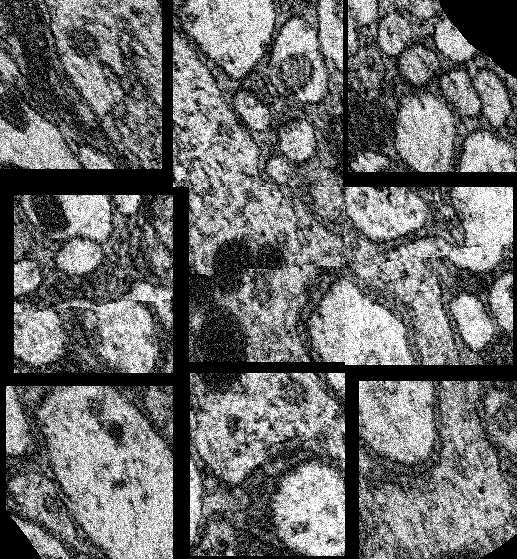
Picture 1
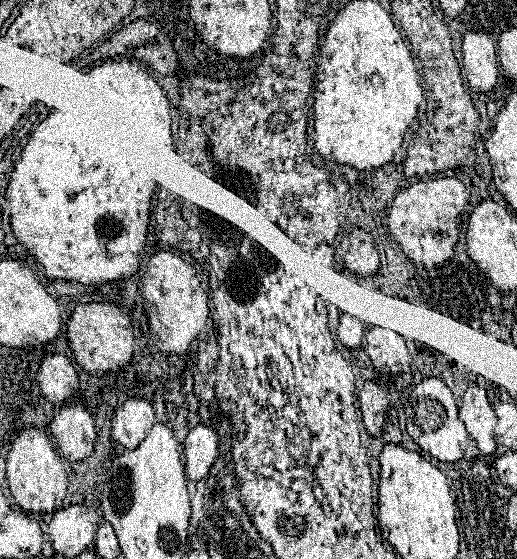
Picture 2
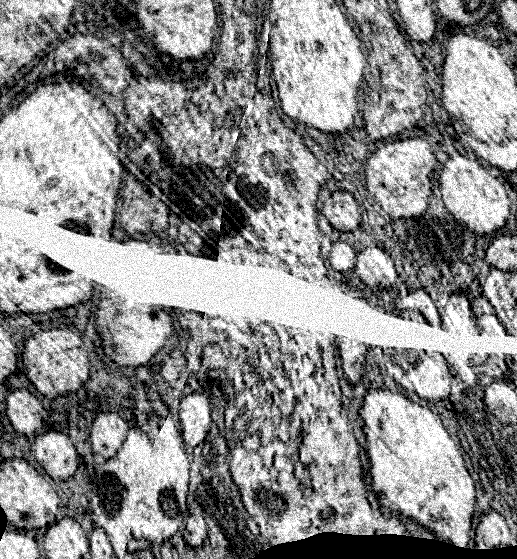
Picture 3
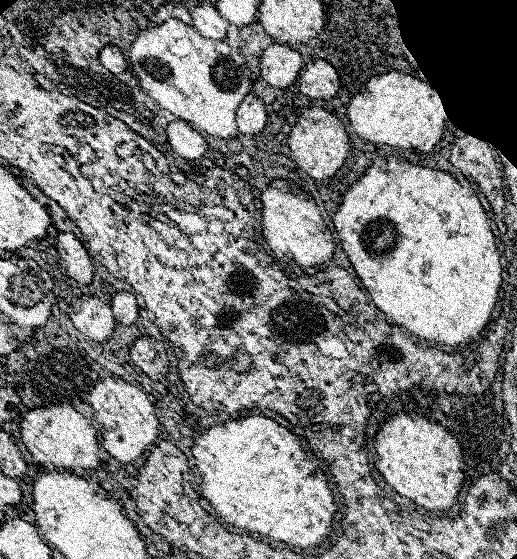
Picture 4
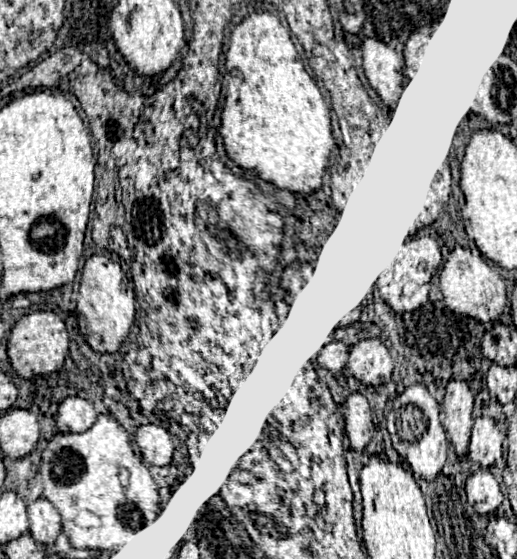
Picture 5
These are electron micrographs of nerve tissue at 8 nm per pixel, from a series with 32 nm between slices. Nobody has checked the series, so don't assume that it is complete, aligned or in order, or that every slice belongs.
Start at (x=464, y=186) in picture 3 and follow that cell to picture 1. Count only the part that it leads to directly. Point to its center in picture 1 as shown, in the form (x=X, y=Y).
(x=425, y=130)

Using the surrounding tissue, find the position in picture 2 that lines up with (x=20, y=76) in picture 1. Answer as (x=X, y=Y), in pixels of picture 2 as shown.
(x=203, y=551)

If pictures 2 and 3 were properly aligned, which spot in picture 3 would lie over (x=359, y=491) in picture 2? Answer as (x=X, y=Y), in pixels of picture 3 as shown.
(x=346, y=463)

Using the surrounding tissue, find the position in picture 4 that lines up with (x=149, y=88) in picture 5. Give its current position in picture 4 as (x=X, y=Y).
(x=384, y=408)

